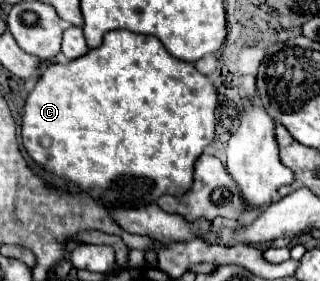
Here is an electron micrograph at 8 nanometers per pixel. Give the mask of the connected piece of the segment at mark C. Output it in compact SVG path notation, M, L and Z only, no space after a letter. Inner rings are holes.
M112 30L104 34L104 40L96 50L88 50L84 56L70 60L68 64L50 64L46 68L46 72L40 76L34 90L26 98L24 118L22 118L22 142L24 142L26 152L32 156L36 164L44 164L46 170L54 172L56 176L62 176L70 184L76 184L80 192L94 198L96 202L104 206L142 206L142 204L156 202L162 194L180 196L190 188L192 174L194 174L194 162L214 138L216 104L218 104L218 94L212 82L206 76L198 74L194 64L178 60L172 54L168 54L162 42L156 40L154 36L144 36L144 34L136 34L130 30Z

